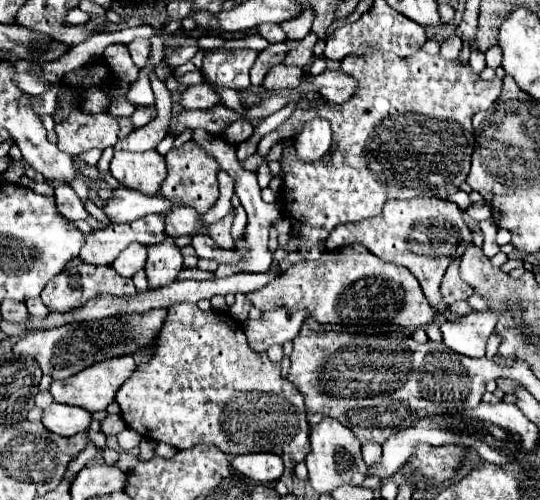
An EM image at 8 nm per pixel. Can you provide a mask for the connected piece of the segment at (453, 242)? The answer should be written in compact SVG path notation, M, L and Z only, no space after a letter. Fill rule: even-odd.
M441 198L389 200L389 202L385 202L381 214L375 216L375 218L337 226L331 232L331 238L327 238L325 246L327 246L327 250L337 250L337 248L353 244L353 242L361 242L363 246L369 248L369 252L373 252L375 256L379 256L385 262L405 266L419 280L427 300L445 320L449 320L449 322L461 320L461 316L453 318L453 314L449 314L449 304L443 302L443 296L439 292L439 284L441 284L443 274L445 274L453 256L449 254L449 250L443 256L417 252L417 246L447 246L447 248L453 248L453 246L463 246L465 242L467 244L471 242L471 232L461 218L461 210L453 202L441 200ZM411 246L415 246L415 252L411 250Z

